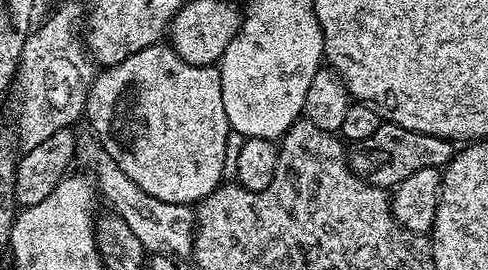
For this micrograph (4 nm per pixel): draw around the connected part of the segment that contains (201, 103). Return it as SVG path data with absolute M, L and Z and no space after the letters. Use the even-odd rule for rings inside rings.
M159 43L144 47L144 51L140 51L136 55L128 55L128 59L124 59L119 65L103 68L95 76L94 86L90 88L90 98L86 100L85 116L88 121L90 117L89 128L97 135L98 142L102 144L104 151L108 151L108 155L112 155L112 159L116 159L116 167L120 167L120 171L124 171L124 175L128 175L128 179L132 179L132 183L136 183L136 187L140 187L140 191L148 191L148 195L152 195L152 199L164 199L164 203L193 206L195 203L203 201L213 189L223 184L222 172L224 171L228 135L232 132L232 117L231 114L230 117L226 114L226 97L222 94L222 77L216 70L214 65L184 63L184 59L180 59L180 55L176 55L176 51L171 49L169 44Z

